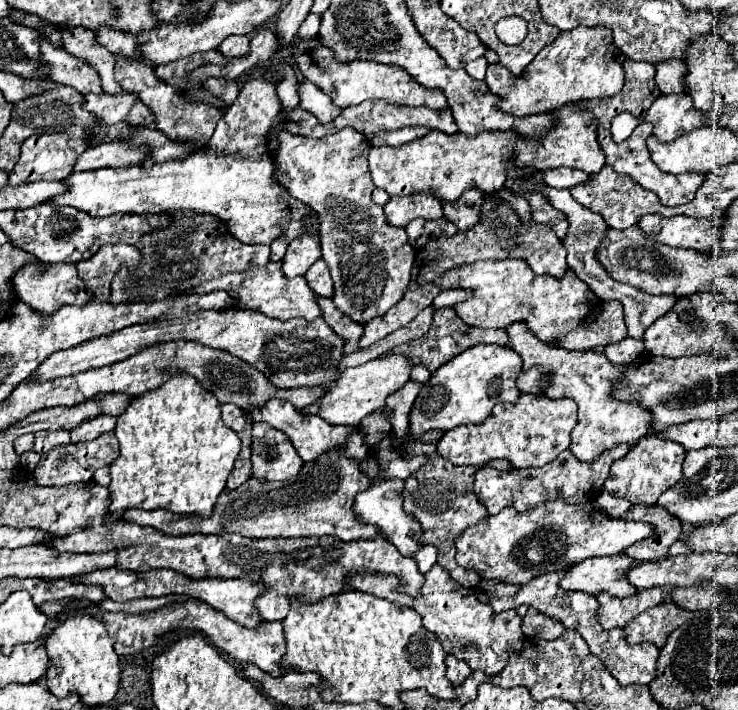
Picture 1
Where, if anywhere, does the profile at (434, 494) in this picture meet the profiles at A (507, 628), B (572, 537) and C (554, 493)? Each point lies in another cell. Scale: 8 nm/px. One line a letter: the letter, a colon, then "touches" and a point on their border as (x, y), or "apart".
A: touches (452, 577)
B: touches (455, 549)
C: touches (475, 492)

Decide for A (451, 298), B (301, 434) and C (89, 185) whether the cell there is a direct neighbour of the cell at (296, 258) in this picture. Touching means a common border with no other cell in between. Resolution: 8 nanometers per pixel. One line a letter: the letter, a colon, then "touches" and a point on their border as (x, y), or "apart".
A: apart
B: apart
C: touches (302, 233)

